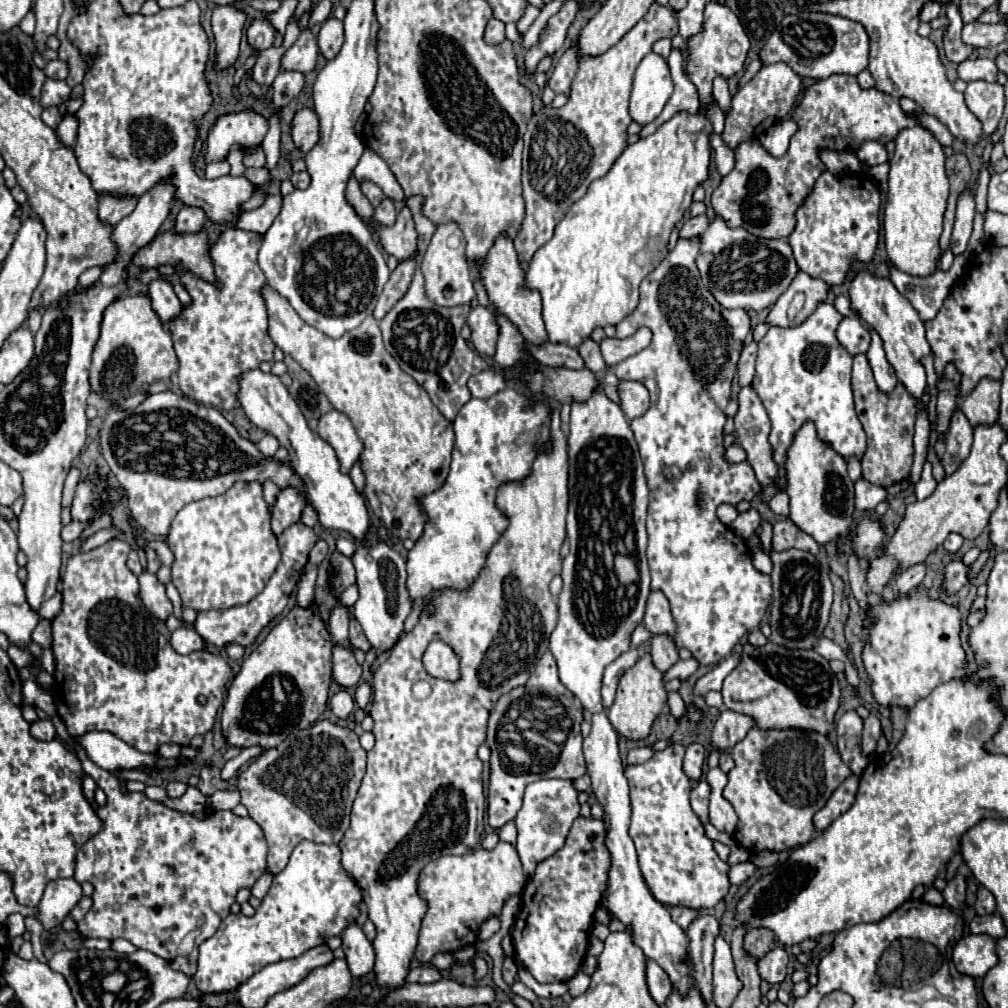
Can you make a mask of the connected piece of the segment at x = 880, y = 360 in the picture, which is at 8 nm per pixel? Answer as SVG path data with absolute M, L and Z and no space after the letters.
M868 327L868 331L870 331L870 337L872 337L872 343L870 343L870 349L866 351L866 357L870 361L870 367L874 371L874 379L876 379L878 387L888 393L896 387L898 377L896 377L896 373L892 371L892 365L886 359L884 343L882 343L880 335L876 335L876 331L872 331L872 327Z

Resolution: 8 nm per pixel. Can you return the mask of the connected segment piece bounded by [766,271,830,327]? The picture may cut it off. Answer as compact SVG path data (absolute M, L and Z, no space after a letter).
M798 271L788 291L782 293L780 299L772 305L766 323L770 327L798 327L818 307L818 303L826 301L828 291L828 283Z

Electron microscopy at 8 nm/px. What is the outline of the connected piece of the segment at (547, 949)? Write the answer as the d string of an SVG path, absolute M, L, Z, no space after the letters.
M578 817L566 845L556 855L542 861L534 877L530 877L522 893L522 909L516 915L510 935L516 959L538 983L568 981L580 969L588 949L592 915L606 891L608 867L610 855L604 847L604 823L592 817Z

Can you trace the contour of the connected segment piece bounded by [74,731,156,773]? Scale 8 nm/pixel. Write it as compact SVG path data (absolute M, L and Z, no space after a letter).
M88 731L80 737L74 737L74 743L84 747L90 761L94 761L98 767L116 773L126 769L140 769L140 767L154 767L156 755L146 755L136 751L134 747L128 747L122 739L118 739L112 733L106 731Z

